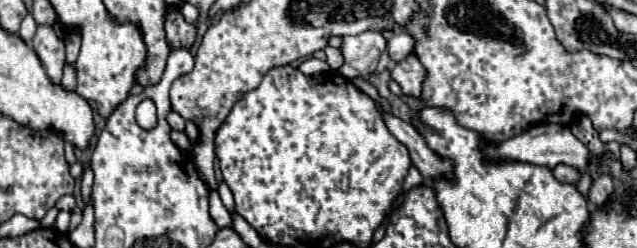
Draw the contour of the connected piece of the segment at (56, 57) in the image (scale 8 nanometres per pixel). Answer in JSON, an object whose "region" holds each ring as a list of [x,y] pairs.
{"region":[[[38,25],[38,31],[32,39],[32,47],[38,53],[46,73],[52,81],[62,79],[62,69],[66,65],[66,47],[64,39],[50,25]]]}

